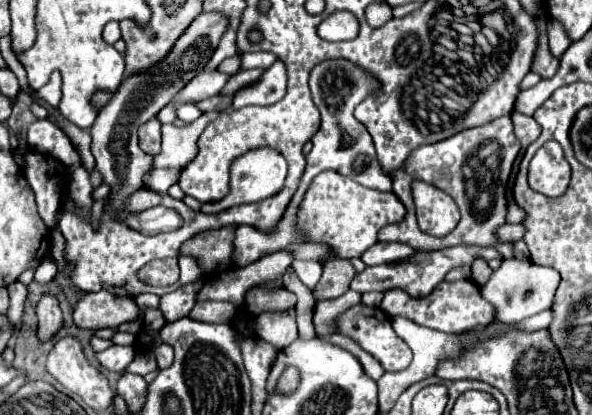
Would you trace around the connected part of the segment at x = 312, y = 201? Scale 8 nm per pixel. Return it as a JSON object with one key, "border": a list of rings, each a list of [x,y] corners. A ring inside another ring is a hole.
{"border":[[[323,172],[313,180],[305,194],[299,210],[299,226],[309,234],[311,242],[325,242],[335,250],[337,258],[349,260],[359,258],[369,246],[373,246],[377,242],[377,232],[383,226],[403,220],[403,216],[405,206],[397,200],[395,194],[389,198],[389,194],[369,190],[337,172]],[[385,198],[391,204],[385,204]]]}

